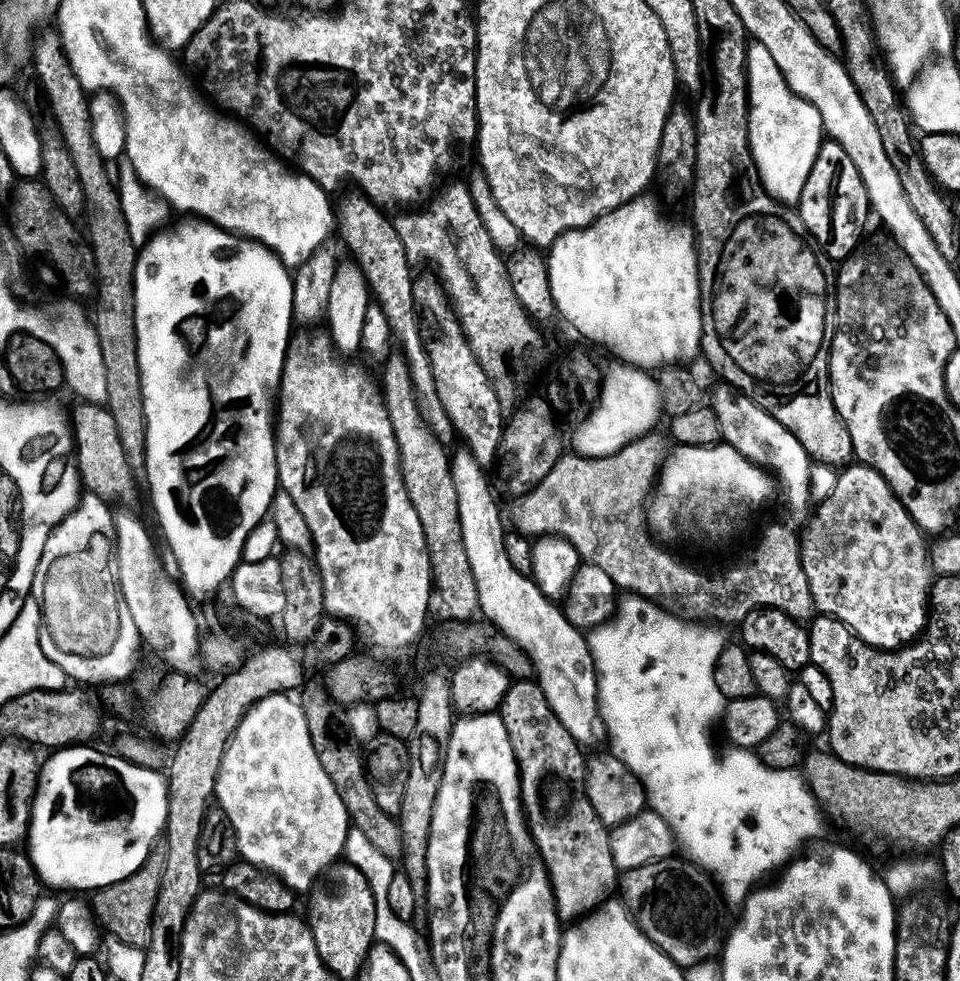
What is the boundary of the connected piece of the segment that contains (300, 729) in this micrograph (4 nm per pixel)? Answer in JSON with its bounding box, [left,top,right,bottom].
[215,694,350,894]

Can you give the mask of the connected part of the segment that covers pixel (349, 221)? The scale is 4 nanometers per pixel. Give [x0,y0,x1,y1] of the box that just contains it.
[338,198,448,425]

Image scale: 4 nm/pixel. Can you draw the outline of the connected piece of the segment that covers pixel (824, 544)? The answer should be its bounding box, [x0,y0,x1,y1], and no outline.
[799,466,934,650]

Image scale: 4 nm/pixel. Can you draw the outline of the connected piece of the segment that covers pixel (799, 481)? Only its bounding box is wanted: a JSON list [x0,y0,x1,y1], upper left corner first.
[710,382,814,500]

